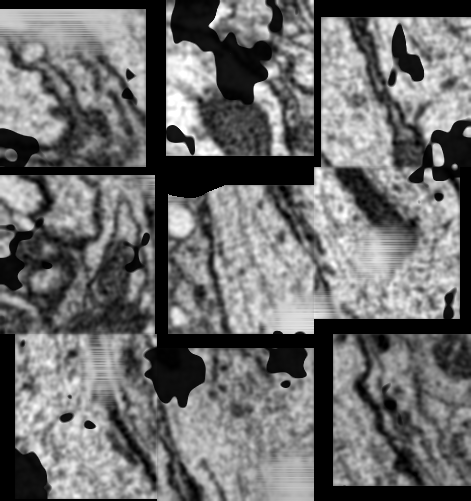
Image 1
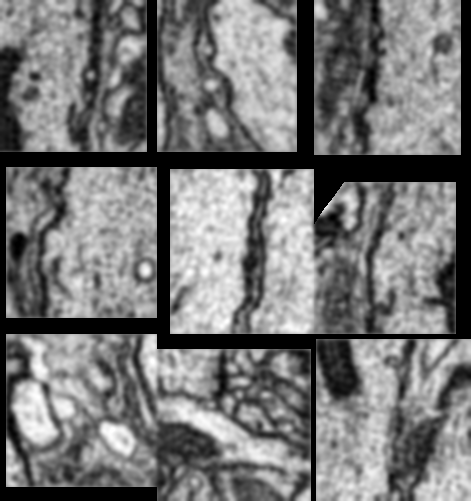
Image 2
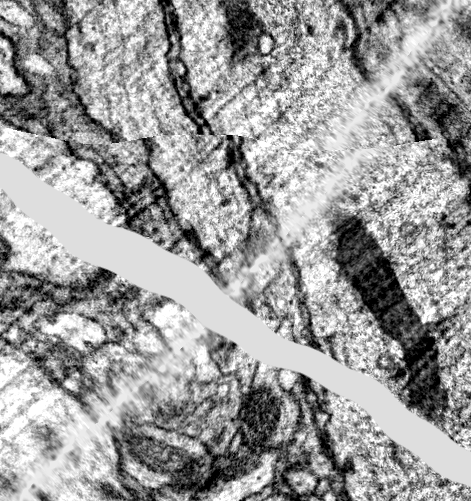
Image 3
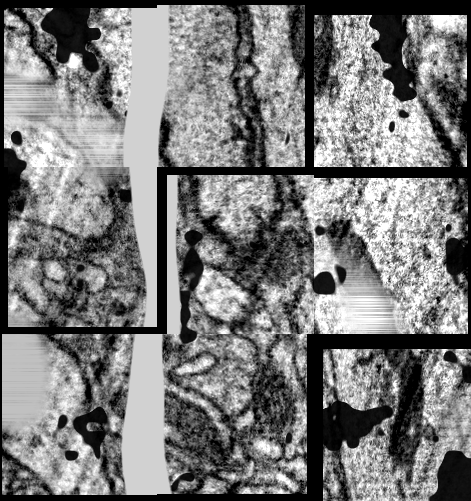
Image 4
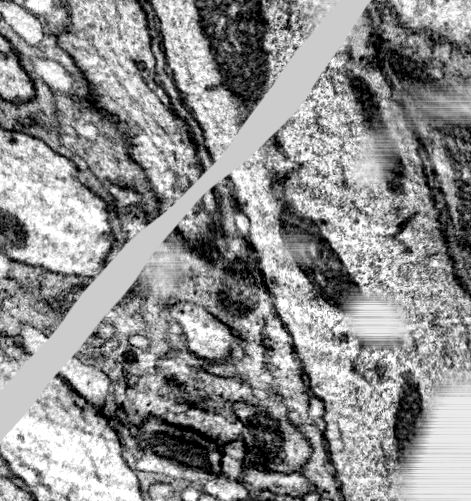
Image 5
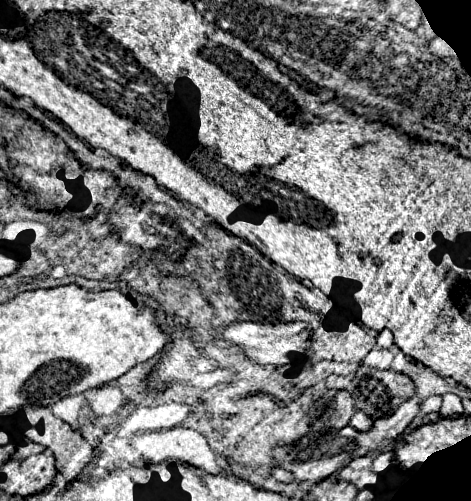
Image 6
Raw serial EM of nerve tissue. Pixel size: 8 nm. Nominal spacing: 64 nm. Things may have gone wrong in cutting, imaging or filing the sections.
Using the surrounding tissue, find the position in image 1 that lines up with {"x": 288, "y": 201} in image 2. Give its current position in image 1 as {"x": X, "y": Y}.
{"x": 352, "y": 90}

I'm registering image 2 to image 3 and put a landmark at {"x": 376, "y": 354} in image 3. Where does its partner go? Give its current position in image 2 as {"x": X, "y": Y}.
{"x": 35, "y": 102}

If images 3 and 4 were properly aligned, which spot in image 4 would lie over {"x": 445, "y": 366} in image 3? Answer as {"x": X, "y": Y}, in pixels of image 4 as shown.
{"x": 431, "y": 404}

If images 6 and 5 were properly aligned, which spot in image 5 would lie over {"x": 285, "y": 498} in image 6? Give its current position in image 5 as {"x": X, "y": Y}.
{"x": 129, "y": 474}

